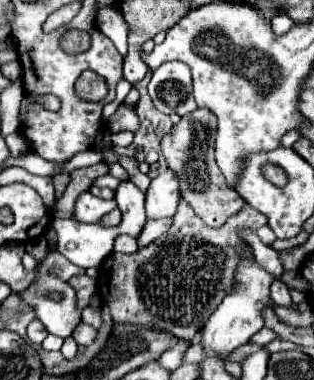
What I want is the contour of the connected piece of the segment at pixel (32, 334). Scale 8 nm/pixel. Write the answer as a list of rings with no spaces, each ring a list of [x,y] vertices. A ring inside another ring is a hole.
[[[37,319],[29,323],[27,327],[27,337],[31,343],[41,343],[45,337],[47,337],[47,329],[43,327],[43,323],[39,323]]]

